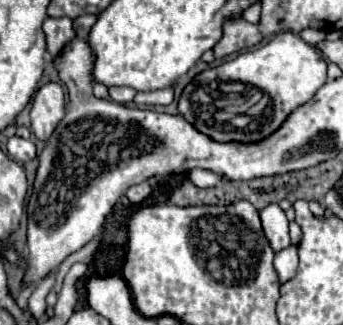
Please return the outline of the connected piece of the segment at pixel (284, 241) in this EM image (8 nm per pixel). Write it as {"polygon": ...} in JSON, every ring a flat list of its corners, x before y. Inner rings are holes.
{"polygon":[[269,204,267,208,261,210,261,224,263,224,263,232,275,254,291,246,289,222,287,222,285,212,277,204]]}

